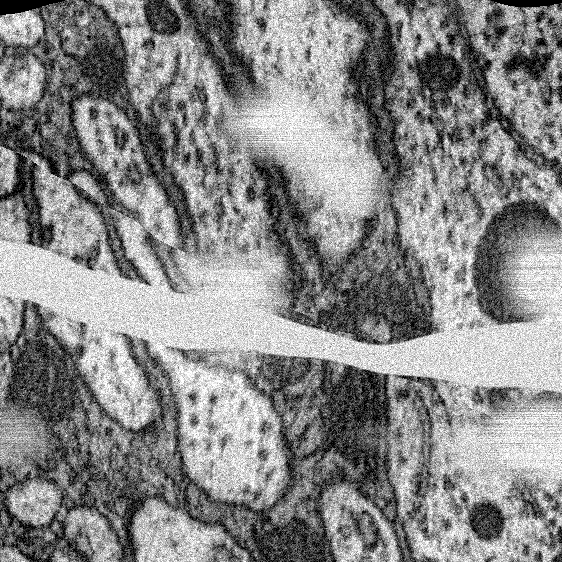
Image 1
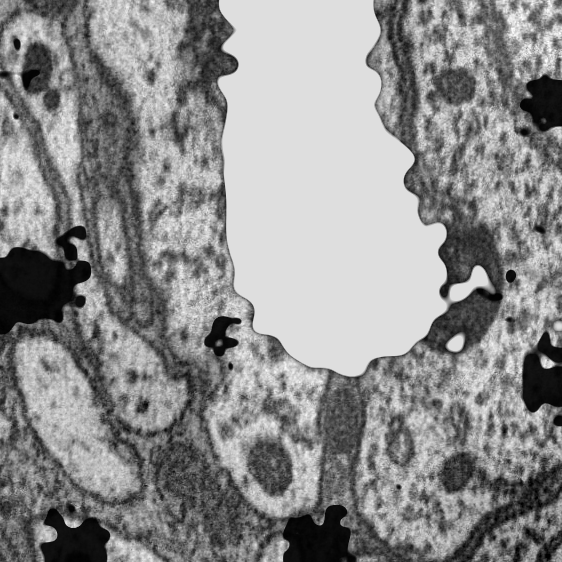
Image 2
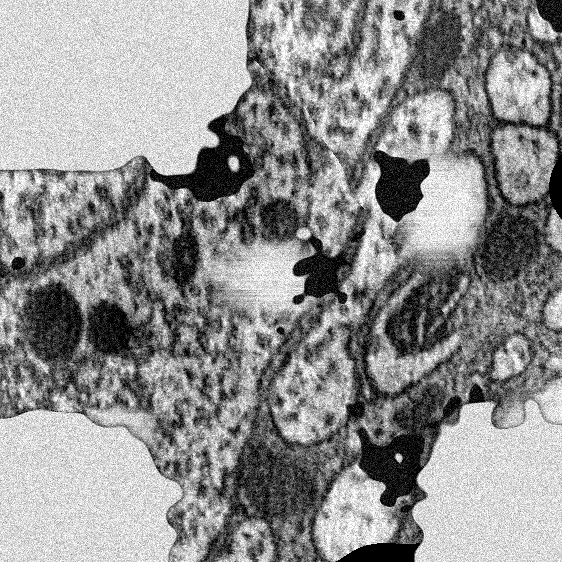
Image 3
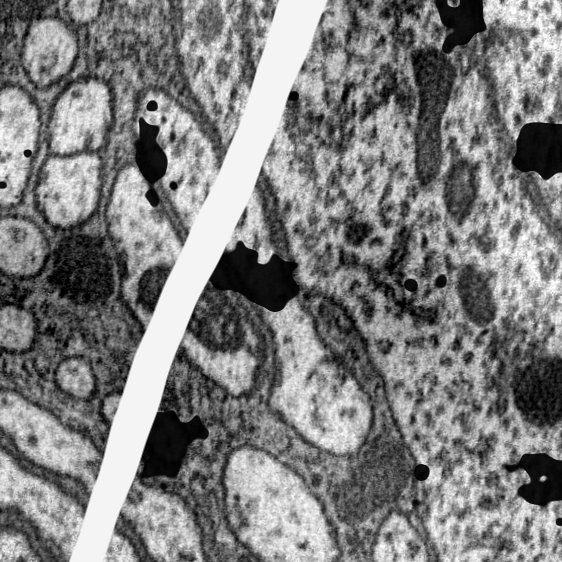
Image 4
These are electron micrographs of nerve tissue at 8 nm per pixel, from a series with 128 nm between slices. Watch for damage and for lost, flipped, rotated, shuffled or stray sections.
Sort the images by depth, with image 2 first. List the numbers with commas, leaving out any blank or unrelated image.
2, 1, 4, 3

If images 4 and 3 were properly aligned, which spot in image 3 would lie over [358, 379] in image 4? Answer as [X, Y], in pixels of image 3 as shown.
[292, 368]

